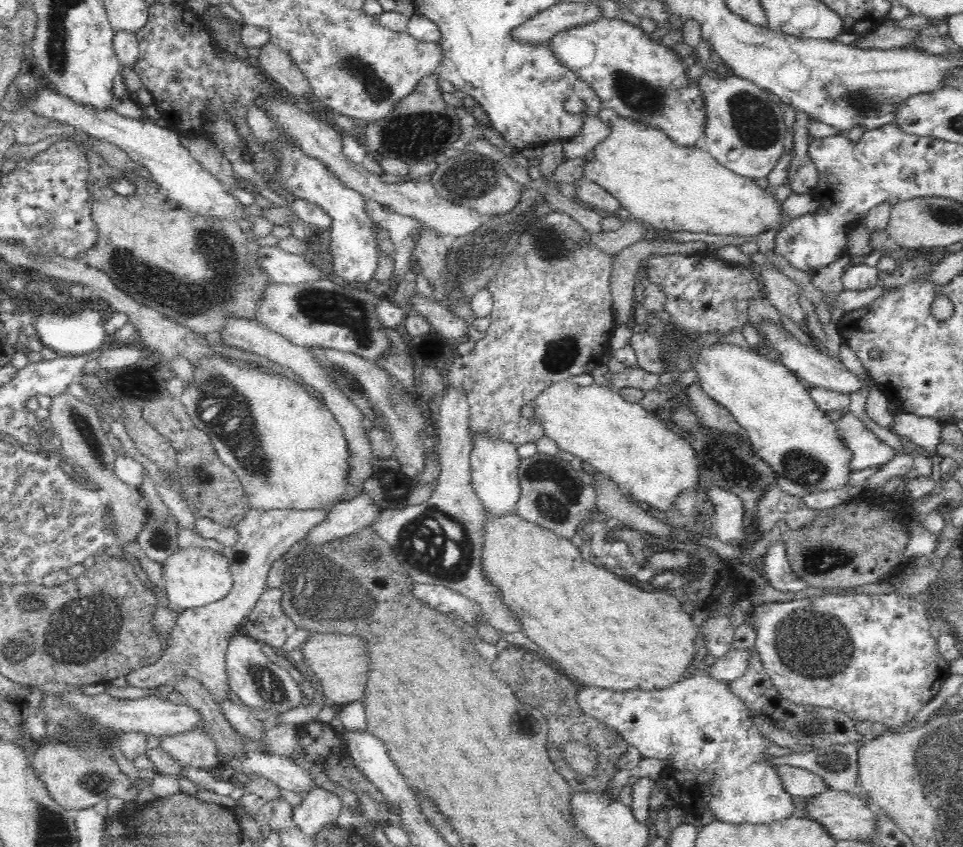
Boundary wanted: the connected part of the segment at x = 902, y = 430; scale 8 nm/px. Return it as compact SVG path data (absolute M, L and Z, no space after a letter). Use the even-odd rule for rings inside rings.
M902 411L894 415L890 428L904 441L909 439L916 449L933 456L936 446L942 440L942 428L947 424L936 418L920 417Z

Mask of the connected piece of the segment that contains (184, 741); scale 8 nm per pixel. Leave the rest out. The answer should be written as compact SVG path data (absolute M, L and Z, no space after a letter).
M200 729L193 733L163 737L161 747L174 760L199 769L211 770L221 763L216 741Z

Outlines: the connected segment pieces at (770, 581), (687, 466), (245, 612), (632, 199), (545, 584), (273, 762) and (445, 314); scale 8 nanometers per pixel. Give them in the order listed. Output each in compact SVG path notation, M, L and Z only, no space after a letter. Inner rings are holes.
M783 541L774 542L767 550L766 554L763 556L763 570L765 574L762 576L762 581L769 586L773 586L776 590L781 590L782 592L795 593L798 596L807 595L809 592L813 592L813 588L804 581L803 578L798 577L794 574L791 564L787 560L787 554Z
M563 381L545 388L532 404L534 417L545 426L544 436L552 438L559 450L578 456L587 468L609 477L625 495L641 504L646 502L660 512L670 513L684 493L700 489L700 465L694 447L686 438L672 431L658 420L653 412L644 410L637 403L628 403L620 394L606 386L592 384L580 388Z
M248 506L248 510L236 526L239 532L238 542L224 549L233 576L230 592L216 602L183 609L174 628L174 634L170 638L168 650L162 653L161 659L154 664L127 674L127 684L150 689L166 684L178 673L186 673L198 679L213 697L221 702L228 701L231 690L225 661L228 639L246 621L257 600L267 588L267 576L274 561L288 553L294 544L300 543L305 534L314 528L328 511L262 510Z
M617 113L606 124L610 126L612 132L610 132L610 135L600 142L600 144L595 146L592 151L594 153L594 158L589 162L586 162L583 166L583 175L602 185L602 187L606 187L610 193L614 193L614 197L618 198L622 208L627 209L634 218L642 219L652 225L653 230L657 230L661 233L669 231L704 232L708 234L730 234L730 236L754 238L754 236L758 236L758 234L762 234L762 232L770 232L770 230L780 232L780 230L792 220L792 218L784 212L784 206L782 206L782 202L776 198L774 191L760 188L760 186L755 184L751 179L739 177L738 174L720 164L720 162L718 162L707 150L702 150L694 146L678 146L677 144L674 144L665 133L655 130L654 128L642 126L639 121L626 120L625 118L618 116Z
M517 513L508 514L496 518L491 514L486 514L486 542L484 542L484 552L482 552L482 562L484 571L488 577L492 577L494 582L504 595L504 603L519 616L521 624L524 625L524 633L535 642L548 657L554 662L560 663L562 672L577 680L580 684L586 684L589 687L600 687L615 691L627 690L662 690L670 687L676 682L682 682L686 678L686 672L692 670L692 662L696 658L696 638L698 638L698 626L692 620L692 616L682 608L681 602L665 589L648 592L634 585L626 584L623 579L615 573L609 572L604 568L599 568L592 560L585 560L580 553L578 545L573 540L568 540L562 536L558 537L551 530L532 524Z
M252 750L246 754L244 760L240 758L240 762L232 761L234 764L230 762L229 766L234 770L244 769L244 772L258 773L290 792L307 794L318 787L314 777L288 757L262 754L258 750Z
M416 291L408 302L411 306L414 306L414 310L417 310L422 316L427 318L428 322L438 332L438 335L446 336L450 340L458 340L458 338L470 339L471 325L463 318L444 308L437 298L432 300Z

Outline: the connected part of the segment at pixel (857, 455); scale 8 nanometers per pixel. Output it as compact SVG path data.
M850 412L844 413L837 423L846 445L854 451L852 466L855 471L872 466L884 467L886 462L896 456L896 449L878 439L874 432L866 428L862 420L855 418Z

